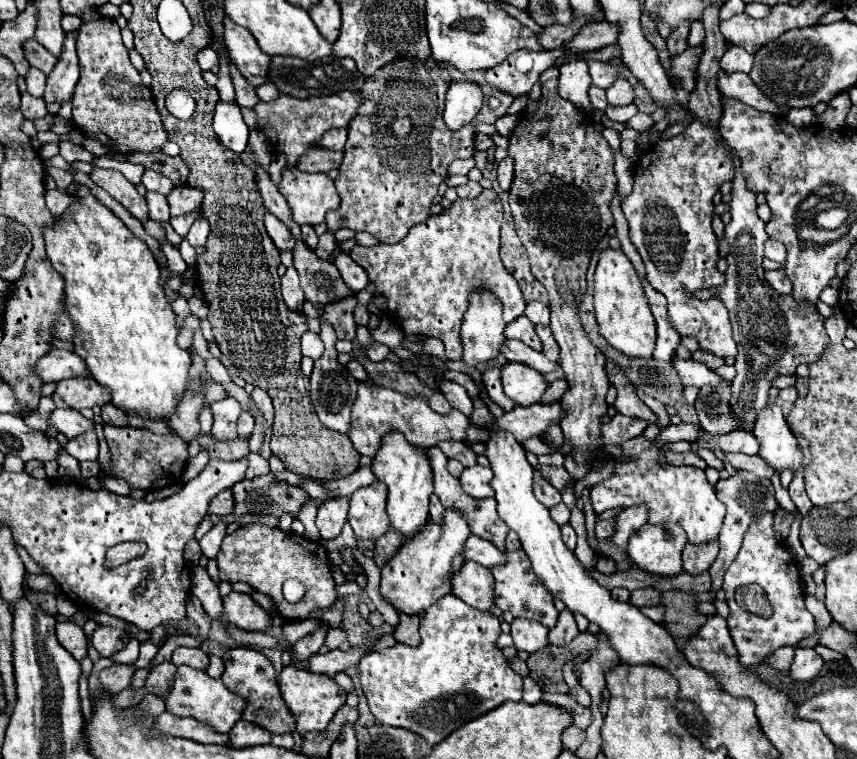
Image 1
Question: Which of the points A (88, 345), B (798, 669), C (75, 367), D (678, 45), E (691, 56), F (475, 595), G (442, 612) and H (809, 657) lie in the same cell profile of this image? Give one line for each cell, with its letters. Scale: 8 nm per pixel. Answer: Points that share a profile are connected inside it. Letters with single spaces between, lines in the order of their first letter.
A
B H
C
D
E
F
G

